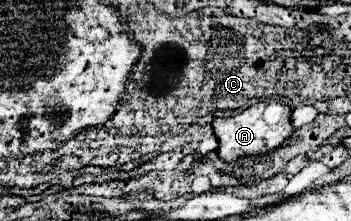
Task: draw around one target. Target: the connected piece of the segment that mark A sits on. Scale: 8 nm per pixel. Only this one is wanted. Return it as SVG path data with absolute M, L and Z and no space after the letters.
M266 99L266 101L260 101L252 107L248 107L246 111L240 111L234 117L214 119L212 127L220 141L218 157L226 163L236 163L244 157L258 157L258 155L278 149L294 133L294 127L290 123L290 113L292 113L292 109L286 103L282 103L280 99Z

